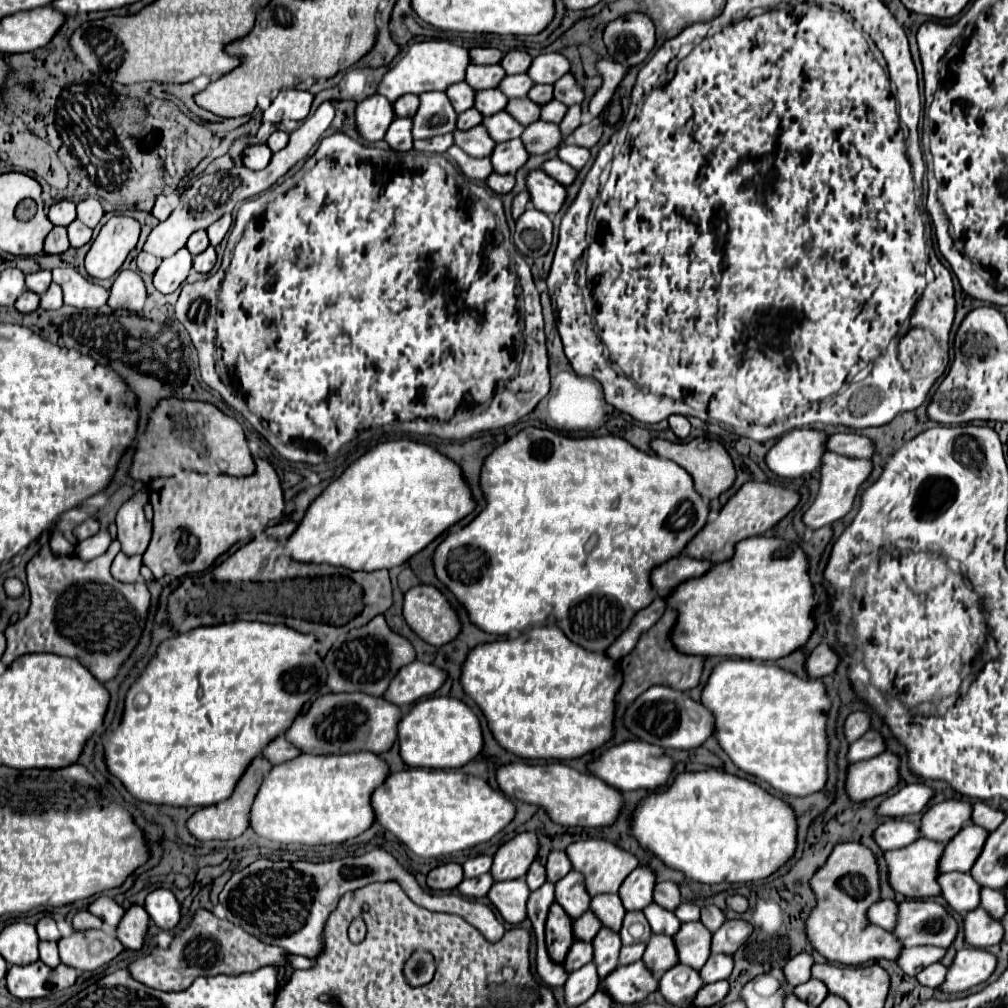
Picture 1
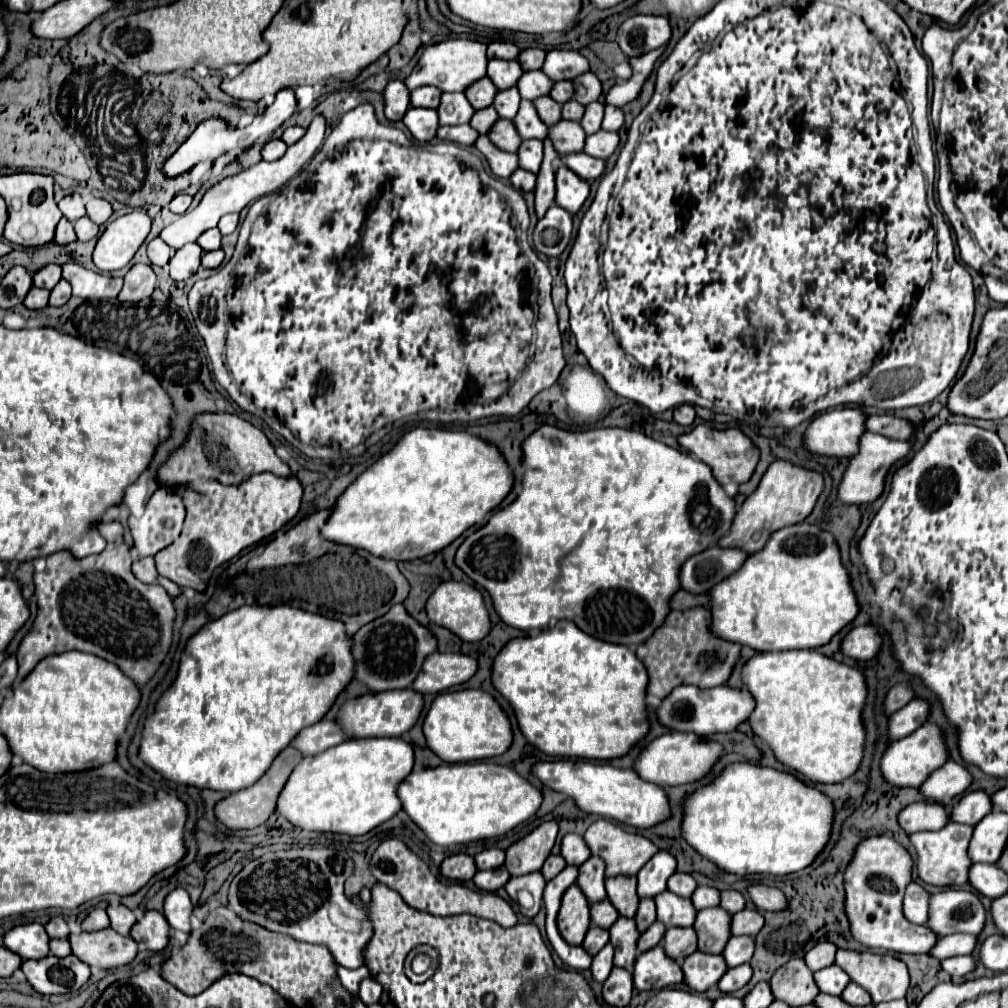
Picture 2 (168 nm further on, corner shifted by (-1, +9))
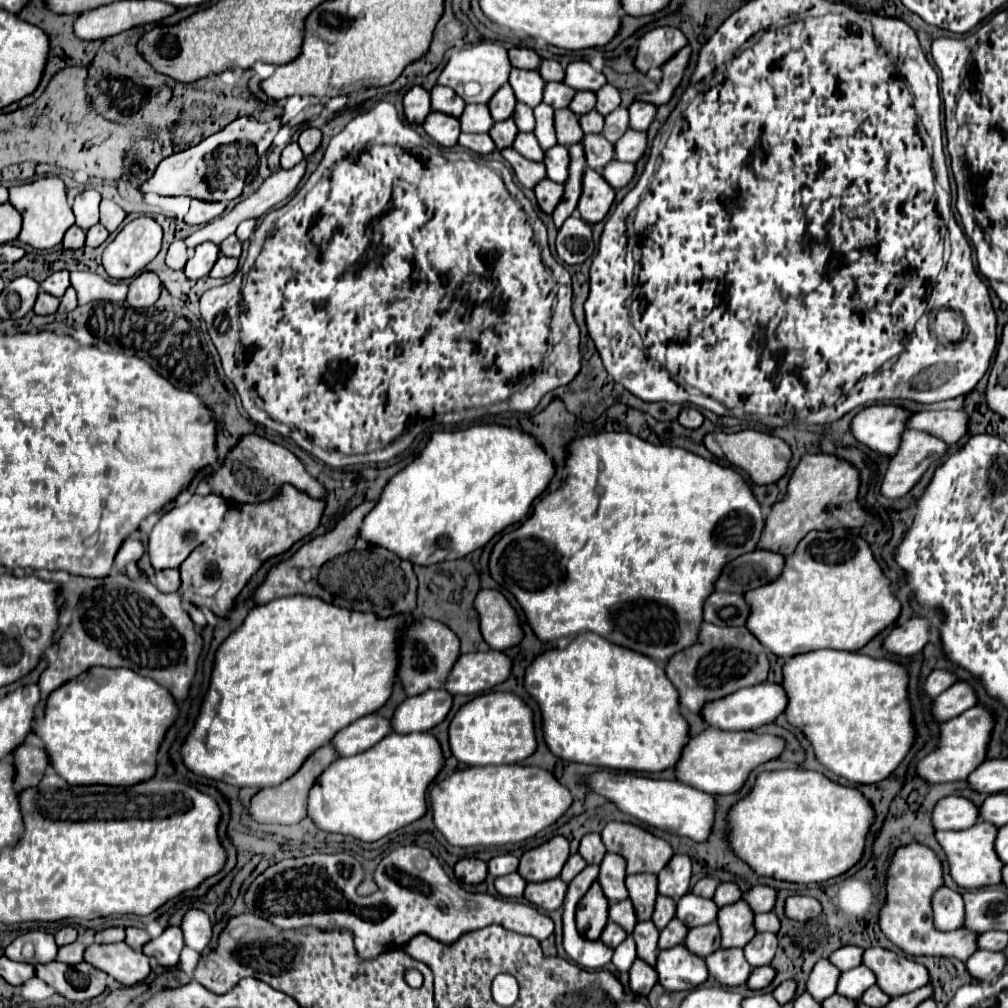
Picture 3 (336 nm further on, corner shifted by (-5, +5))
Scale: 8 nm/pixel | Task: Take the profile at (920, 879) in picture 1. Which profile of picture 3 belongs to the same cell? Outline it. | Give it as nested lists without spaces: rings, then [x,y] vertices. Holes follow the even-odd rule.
[[[976,823],[970,829],[964,831],[938,831],[936,839],[942,845],[948,863],[950,863],[950,873],[954,881],[964,887],[964,889],[980,889],[988,885],[1000,885],[1002,883],[1002,867],[1004,863],[996,855],[994,841],[996,841],[998,827],[994,823]]]

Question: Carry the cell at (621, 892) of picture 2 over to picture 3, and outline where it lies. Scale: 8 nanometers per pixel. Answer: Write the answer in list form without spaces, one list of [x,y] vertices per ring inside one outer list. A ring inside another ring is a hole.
[[[640,873],[640,875],[628,875],[626,877],[628,893],[632,903],[636,905],[636,917],[638,921],[648,921],[654,913],[654,903],[658,897],[658,879],[652,873]]]

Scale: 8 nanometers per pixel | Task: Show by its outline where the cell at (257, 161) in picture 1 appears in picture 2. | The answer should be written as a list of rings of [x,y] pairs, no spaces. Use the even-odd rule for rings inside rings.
[[[272,139],[262,147],[262,159],[264,161],[276,161],[280,155],[284,155],[286,143],[280,139]]]

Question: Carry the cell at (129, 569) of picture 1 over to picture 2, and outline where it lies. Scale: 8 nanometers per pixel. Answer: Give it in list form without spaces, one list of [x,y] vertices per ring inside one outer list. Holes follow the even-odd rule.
[[[144,557],[144,559],[140,559],[140,561],[134,561],[134,563],[132,563],[132,573],[134,573],[142,583],[156,583],[156,575],[158,575],[152,557]]]

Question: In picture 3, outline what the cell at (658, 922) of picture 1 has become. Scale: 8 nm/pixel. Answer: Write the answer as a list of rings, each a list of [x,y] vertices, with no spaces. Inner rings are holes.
[[[688,893],[682,899],[678,899],[676,915],[688,927],[698,927],[698,925],[708,925],[708,923],[716,921],[718,909],[720,907],[712,899],[704,899],[704,897],[698,897],[694,893]]]

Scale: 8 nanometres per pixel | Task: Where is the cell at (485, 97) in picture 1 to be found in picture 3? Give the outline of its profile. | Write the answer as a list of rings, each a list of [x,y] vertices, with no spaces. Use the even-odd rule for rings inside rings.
[[[518,103],[518,105],[516,105],[514,121],[516,121],[516,125],[518,125],[520,131],[528,131],[528,133],[532,133],[534,127],[536,127],[534,113],[532,113],[532,109],[528,109],[528,105],[524,105],[524,103]]]

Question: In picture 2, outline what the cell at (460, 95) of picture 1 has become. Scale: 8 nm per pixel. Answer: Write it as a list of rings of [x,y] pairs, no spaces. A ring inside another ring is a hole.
[[[482,77],[480,81],[474,81],[472,85],[468,85],[464,95],[474,109],[484,109],[492,105],[492,97],[496,95],[496,91],[498,89],[492,85],[492,81],[488,81],[488,77]]]

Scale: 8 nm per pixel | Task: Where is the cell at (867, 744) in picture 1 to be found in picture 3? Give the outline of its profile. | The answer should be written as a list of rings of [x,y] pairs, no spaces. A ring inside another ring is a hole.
[[[960,681],[950,689],[946,689],[942,695],[938,695],[934,705],[934,715],[938,717],[938,721],[948,721],[952,717],[958,717],[966,709],[974,707],[976,703],[978,703],[976,689],[970,683]]]

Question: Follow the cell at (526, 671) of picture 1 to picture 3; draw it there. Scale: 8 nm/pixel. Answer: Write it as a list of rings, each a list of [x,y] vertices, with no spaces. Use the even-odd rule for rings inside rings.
[[[580,633],[566,649],[552,649],[542,653],[540,657],[534,659],[534,663],[528,667],[526,677],[524,677],[524,687],[528,689],[528,693],[538,701],[540,709],[542,709],[542,725],[544,725],[544,739],[550,747],[550,751],[566,761],[576,761],[576,763],[586,763],[586,765],[594,765],[594,767],[608,767],[608,769],[618,769],[618,771],[646,771],[646,773],[660,773],[666,769],[676,767],[684,745],[688,743],[688,731],[690,725],[684,719],[684,715],[680,713],[680,695],[676,691],[676,687],[670,683],[670,679],[666,677],[666,671],[660,663],[656,663],[654,659],[636,653],[632,649],[620,647],[610,643],[608,639],[600,637],[598,633]]]

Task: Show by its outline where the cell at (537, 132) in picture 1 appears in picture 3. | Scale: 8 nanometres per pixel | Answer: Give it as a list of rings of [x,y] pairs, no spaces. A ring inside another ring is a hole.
[[[584,135],[584,151],[586,151],[586,163],[590,169],[604,169],[616,155],[614,155],[614,143],[606,141],[602,135]]]

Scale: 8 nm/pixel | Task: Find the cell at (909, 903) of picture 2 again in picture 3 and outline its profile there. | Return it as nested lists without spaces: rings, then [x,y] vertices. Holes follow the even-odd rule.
[[[942,887],[936,891],[932,899],[932,909],[936,917],[936,927],[940,931],[954,931],[964,927],[964,899],[958,891]]]

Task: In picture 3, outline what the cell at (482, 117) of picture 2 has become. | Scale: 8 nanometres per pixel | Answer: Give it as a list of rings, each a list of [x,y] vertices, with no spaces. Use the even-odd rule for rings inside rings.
[[[502,121],[502,123],[496,123],[496,125],[492,127],[492,133],[490,133],[490,137],[494,139],[494,143],[496,143],[498,149],[512,147],[516,135],[518,135],[518,127],[516,127],[514,121]]]

